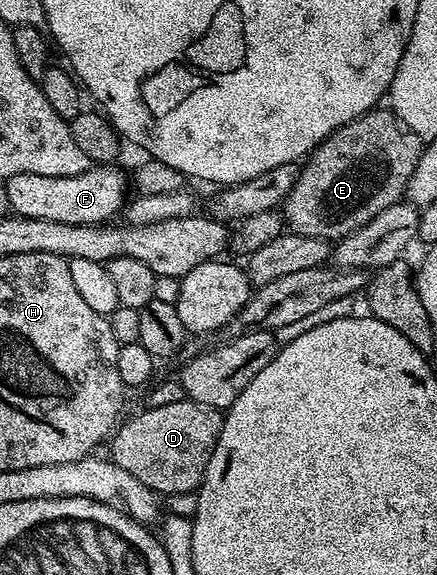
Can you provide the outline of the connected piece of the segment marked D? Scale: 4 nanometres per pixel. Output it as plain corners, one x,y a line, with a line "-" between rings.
186,398
169,406
144,407
142,411
114,429
109,440
110,460
121,470
129,470
137,482
149,486
160,497
194,493
203,482
203,471
217,446
224,413

